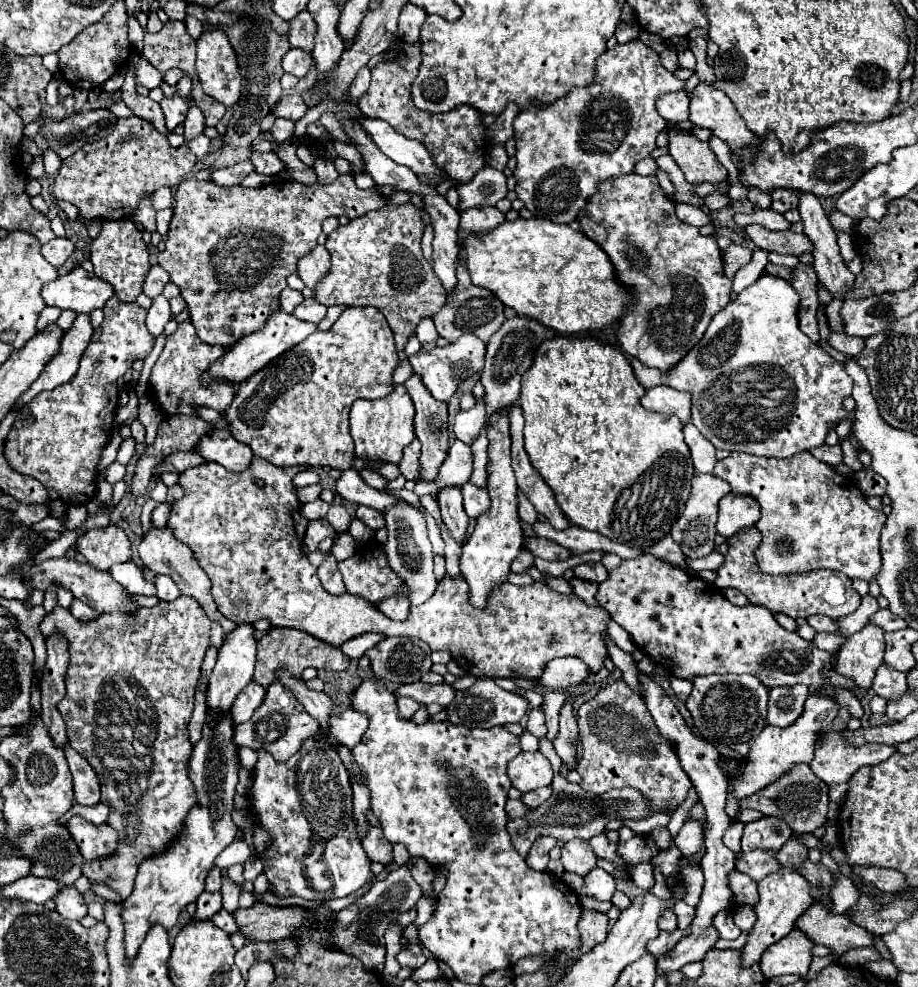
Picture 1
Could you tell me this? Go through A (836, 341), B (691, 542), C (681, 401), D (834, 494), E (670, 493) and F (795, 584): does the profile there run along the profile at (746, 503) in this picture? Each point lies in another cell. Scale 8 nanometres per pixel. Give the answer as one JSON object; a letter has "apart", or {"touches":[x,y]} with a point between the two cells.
{"A":"apart","B":{"touches":[718,511]},"C":"apart","D":{"touches":[754,500]},"E":"apart","F":{"touches":[740,531]}}

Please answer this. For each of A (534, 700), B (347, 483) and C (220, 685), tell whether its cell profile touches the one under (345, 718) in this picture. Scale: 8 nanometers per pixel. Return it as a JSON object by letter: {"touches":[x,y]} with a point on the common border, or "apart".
{"A":"apart","B":"apart","C":"apart"}

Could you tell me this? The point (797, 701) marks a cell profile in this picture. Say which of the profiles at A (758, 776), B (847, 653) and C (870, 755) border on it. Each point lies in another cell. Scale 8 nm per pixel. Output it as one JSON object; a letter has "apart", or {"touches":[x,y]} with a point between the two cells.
{"A":{"touches":[796,719]},"B":"apart","C":"apart"}

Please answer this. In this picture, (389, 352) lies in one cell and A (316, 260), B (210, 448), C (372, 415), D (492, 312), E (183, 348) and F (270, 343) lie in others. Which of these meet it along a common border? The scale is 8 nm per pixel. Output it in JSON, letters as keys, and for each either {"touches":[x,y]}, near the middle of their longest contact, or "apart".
{"A":"apart","B":{"touches":[240,441]},"C":{"touches":[350,409]},"D":"apart","E":{"touches":[232,399]},"F":{"touches":[278,355]}}

